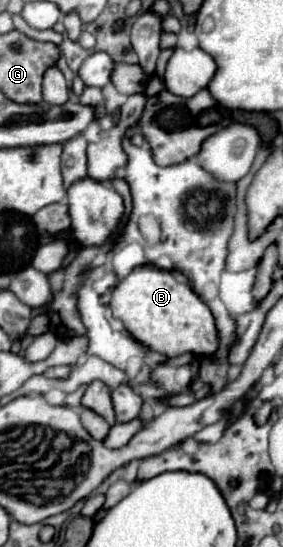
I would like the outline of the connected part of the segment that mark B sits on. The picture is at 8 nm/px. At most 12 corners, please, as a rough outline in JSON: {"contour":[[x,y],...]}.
{"contour":[[135,267],[113,317],[151,351],[211,355],[209,307],[171,271]]}

